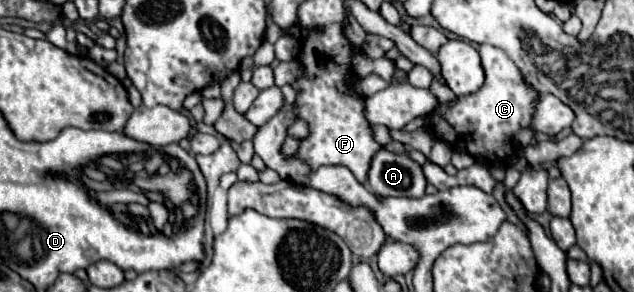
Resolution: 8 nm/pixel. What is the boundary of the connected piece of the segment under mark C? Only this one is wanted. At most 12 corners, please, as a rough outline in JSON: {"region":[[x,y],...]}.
{"region":[[480,45],[484,85],[424,115],[476,161],[508,165],[538,91]]}

